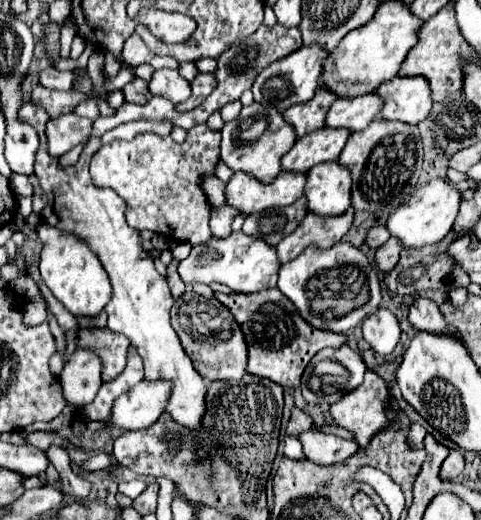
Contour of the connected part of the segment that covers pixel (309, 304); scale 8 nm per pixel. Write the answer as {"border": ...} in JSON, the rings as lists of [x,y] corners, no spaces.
{"border":[[[337,243],[327,251],[305,249],[297,259],[279,269],[279,291],[295,303],[299,315],[315,329],[347,333],[367,315],[379,309],[381,287],[375,265],[349,243]]]}

